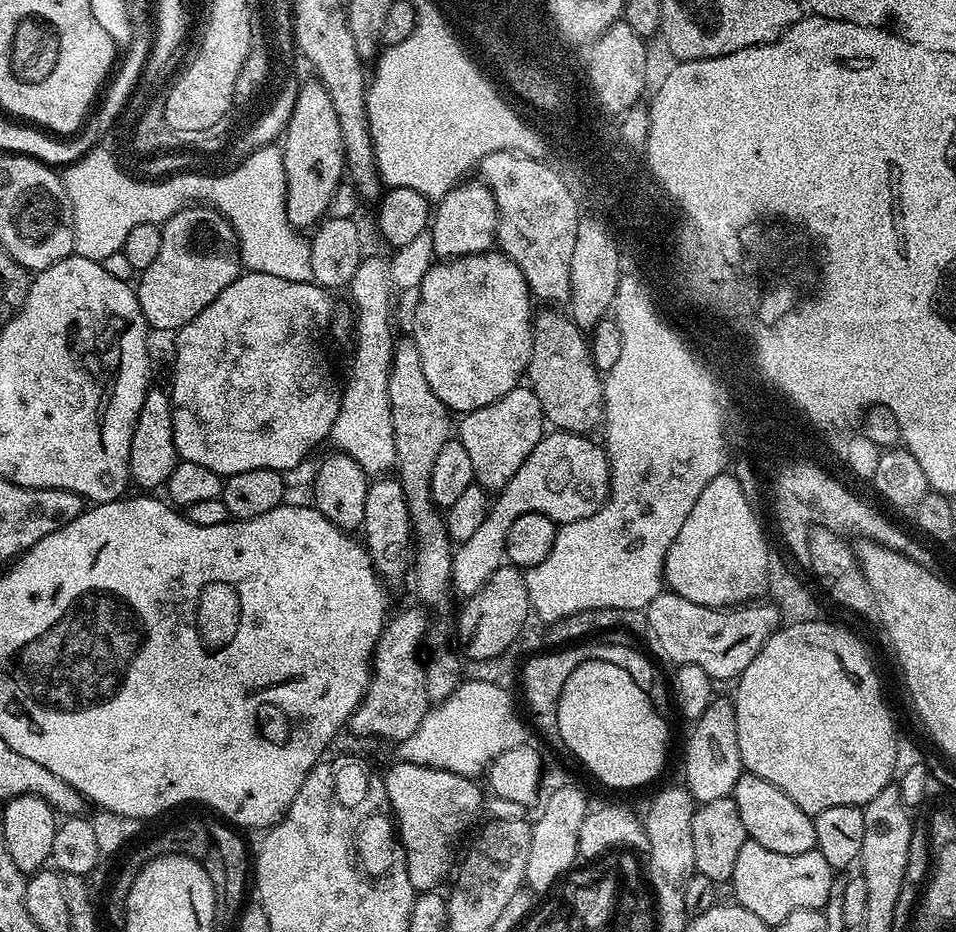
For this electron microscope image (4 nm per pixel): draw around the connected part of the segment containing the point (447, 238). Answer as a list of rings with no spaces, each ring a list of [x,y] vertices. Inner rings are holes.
[[[465,179],[443,196],[435,205],[430,220],[433,234],[433,250],[444,260],[457,260],[459,256],[473,256],[487,252],[497,243],[500,214],[496,211],[496,199],[487,184],[479,179]]]

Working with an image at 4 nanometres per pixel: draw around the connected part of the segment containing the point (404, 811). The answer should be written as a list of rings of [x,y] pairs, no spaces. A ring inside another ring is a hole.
[[[405,760],[396,762],[388,773],[385,771],[382,779],[386,798],[390,798],[392,814],[396,818],[400,845],[406,854],[410,886],[418,894],[439,889],[439,884],[444,879],[447,881],[453,871],[452,851],[456,848],[456,839],[475,822],[484,804],[485,793],[482,788],[480,793],[475,779]]]

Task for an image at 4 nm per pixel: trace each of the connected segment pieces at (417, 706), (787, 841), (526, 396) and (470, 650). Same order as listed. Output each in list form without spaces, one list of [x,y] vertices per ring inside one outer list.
[[[420,606],[408,608],[385,623],[376,651],[372,653],[372,677],[368,679],[368,689],[362,702],[354,710],[350,721],[350,732],[356,736],[377,736],[380,740],[399,742],[410,738],[422,718],[428,712],[430,701],[426,694],[424,664],[416,657],[420,639],[428,628],[425,609]]]
[[[751,774],[740,776],[731,798],[738,806],[738,815],[742,817],[742,826],[746,826],[748,838],[758,842],[758,846],[766,846],[766,850],[774,850],[774,854],[806,854],[815,849],[815,819],[778,790],[778,786],[766,782],[766,778]]]
[[[517,386],[502,394],[498,402],[463,413],[458,420],[458,439],[470,458],[475,483],[489,494],[503,490],[506,482],[518,474],[518,466],[526,462],[530,450],[538,446],[544,435],[546,421],[542,414],[542,402],[538,402],[534,390],[527,386]]]
[[[501,566],[494,570],[482,588],[473,594],[473,596],[467,597],[467,599],[463,601],[463,604],[464,609],[460,612],[460,621],[456,624],[456,636],[460,639],[461,649],[459,648],[459,651],[463,653],[465,657],[468,655],[467,659],[469,661],[495,660],[503,657],[503,652],[519,638],[520,631],[523,630],[524,623],[527,622],[528,616],[530,620],[524,572],[515,566]]]

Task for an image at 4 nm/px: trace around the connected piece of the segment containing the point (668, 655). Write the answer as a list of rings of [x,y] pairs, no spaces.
[[[661,590],[646,609],[648,615],[648,640],[652,648],[664,660],[669,660],[672,666],[689,664],[706,670],[706,674],[713,681],[735,681],[754,662],[758,650],[781,627],[780,612],[772,604],[760,604],[761,602],[749,602],[743,606],[730,608],[711,608],[702,606],[698,602],[690,602],[690,598],[682,598],[678,593],[671,590]]]

